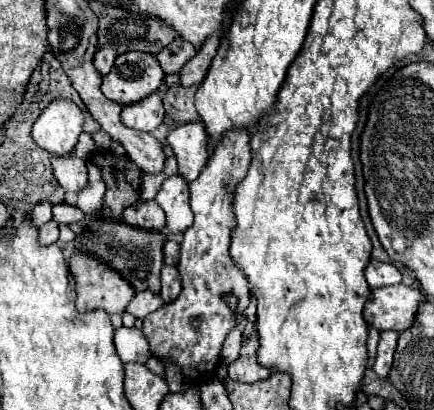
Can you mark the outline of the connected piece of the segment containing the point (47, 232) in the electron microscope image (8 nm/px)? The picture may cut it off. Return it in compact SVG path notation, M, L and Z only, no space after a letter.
M49 221L43 227L39 227L39 243L41 245L53 245L53 243L57 243L57 239L59 239L59 229L57 229L55 221Z

